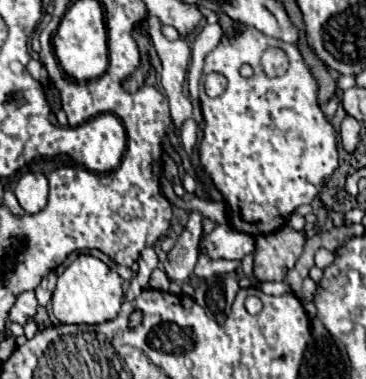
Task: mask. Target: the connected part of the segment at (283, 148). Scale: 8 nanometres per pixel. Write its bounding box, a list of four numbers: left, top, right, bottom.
[199,26,339,236]

